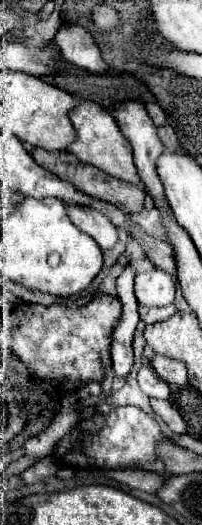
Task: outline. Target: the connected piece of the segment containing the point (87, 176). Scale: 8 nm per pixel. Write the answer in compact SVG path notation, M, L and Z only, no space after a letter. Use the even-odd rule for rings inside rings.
M32 148L30 156L36 160L36 164L40 164L42 168L50 170L52 174L56 174L60 180L68 180L74 188L78 188L82 194L88 194L92 198L100 198L104 202L110 202L110 204L116 204L116 208L120 208L122 212L126 214L132 214L132 212L140 212L144 208L144 198L146 198L146 192L134 184L126 184L122 180L116 180L112 176L108 176L106 172L98 170L96 166L90 166L90 164L84 164L80 162L74 154L70 152L48 152L48 150L42 150L42 148Z

